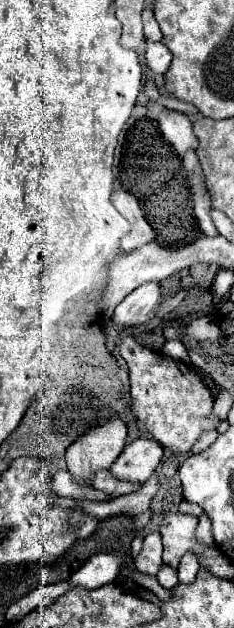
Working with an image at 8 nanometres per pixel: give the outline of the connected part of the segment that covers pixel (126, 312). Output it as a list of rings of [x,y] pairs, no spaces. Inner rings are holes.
[[[146,283],[138,289],[134,289],[118,307],[114,313],[114,323],[120,329],[146,325],[150,323],[160,307],[160,285],[158,283]]]

